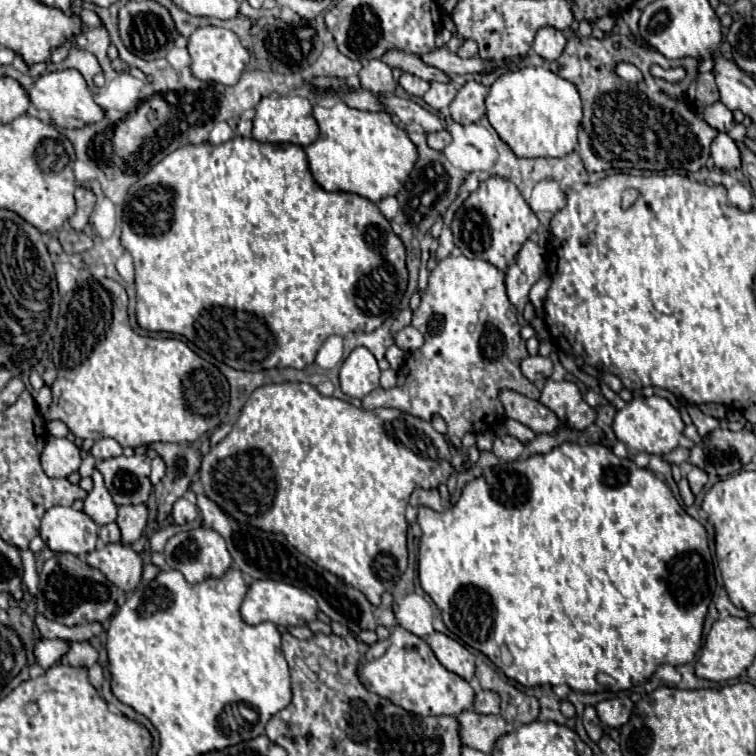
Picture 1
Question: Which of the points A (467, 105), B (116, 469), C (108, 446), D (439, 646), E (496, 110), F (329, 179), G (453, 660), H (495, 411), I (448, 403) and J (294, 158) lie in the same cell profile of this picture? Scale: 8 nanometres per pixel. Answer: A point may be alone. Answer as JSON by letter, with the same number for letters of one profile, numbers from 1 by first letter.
{"A":1,"B":2,"C":3,"D":4,"E":5,"F":6,"G":4,"H":7,"I":7,"J":8}

